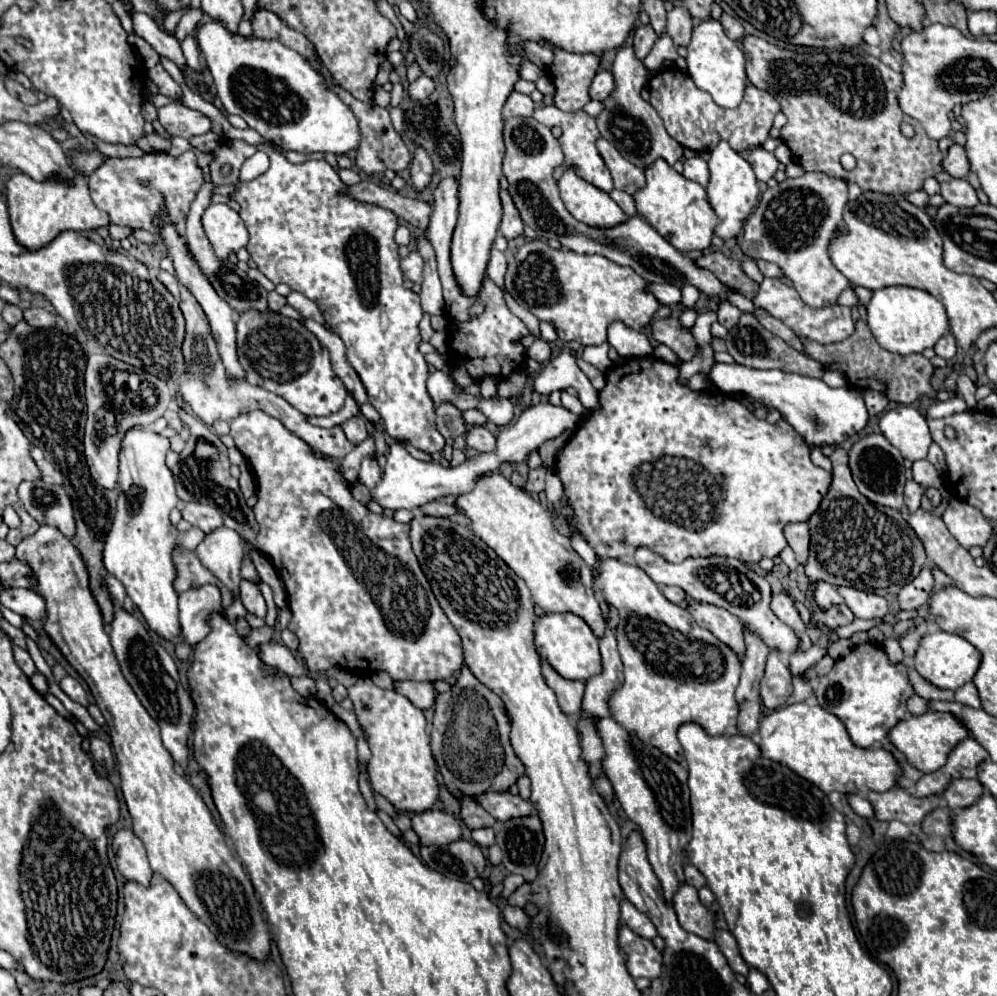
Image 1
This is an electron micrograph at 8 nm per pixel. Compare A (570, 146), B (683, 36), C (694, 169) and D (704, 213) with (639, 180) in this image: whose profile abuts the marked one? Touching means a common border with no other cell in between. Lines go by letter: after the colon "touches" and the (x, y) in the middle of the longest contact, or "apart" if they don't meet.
A: touches (604, 162)
B: apart
C: apart
D: touches (643, 186)

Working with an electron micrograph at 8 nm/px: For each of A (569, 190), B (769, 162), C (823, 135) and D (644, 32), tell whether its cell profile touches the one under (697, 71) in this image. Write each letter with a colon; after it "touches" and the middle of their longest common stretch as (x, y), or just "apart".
A: apart
B: apart
C: touches (744, 66)
D: apart

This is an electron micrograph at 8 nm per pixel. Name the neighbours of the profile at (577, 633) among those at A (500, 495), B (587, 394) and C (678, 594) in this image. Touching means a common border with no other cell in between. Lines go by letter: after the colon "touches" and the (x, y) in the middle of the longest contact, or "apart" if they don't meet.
A: touches (577, 615)
B: apart
C: apart

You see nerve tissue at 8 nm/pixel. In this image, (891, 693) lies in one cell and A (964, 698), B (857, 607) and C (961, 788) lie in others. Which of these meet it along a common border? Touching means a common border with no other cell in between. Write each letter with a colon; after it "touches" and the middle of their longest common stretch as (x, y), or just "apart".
A: apart
B: apart
C: apart

